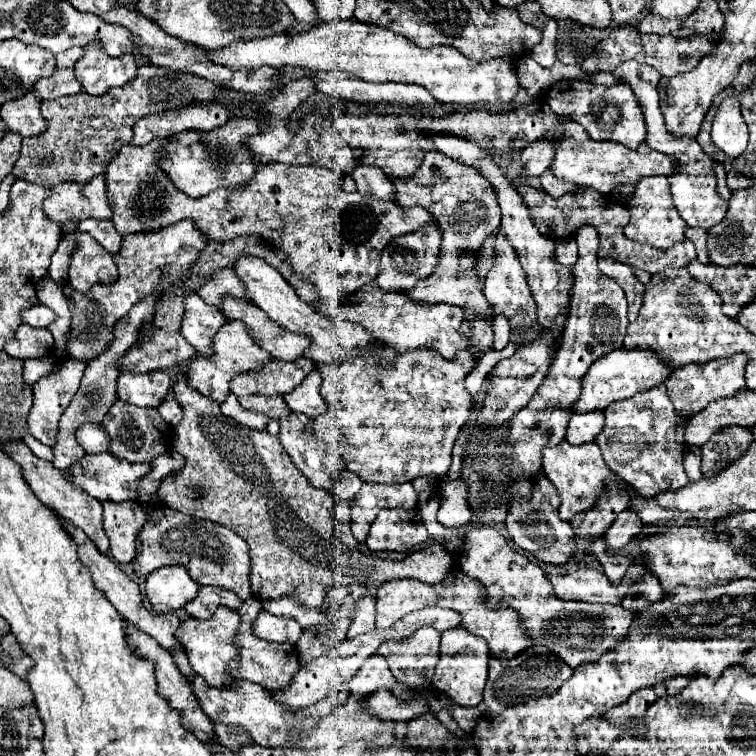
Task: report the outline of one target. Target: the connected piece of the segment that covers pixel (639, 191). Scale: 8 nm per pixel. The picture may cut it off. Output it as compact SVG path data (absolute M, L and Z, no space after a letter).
M644 177L636 183L636 195L632 197L630 211L630 223L626 227L626 237L638 243L648 243L656 249L668 249L684 239L686 223L676 215L676 207L672 207L672 197L668 195L668 181L666 177Z

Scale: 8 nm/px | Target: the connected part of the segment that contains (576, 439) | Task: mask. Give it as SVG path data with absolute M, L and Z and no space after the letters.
M602 411L572 413L568 431L566 431L566 441L572 445L590 443L600 435L602 429L604 429L604 413Z

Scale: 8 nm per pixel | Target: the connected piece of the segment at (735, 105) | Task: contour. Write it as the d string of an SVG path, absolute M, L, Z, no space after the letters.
M726 97L712 123L712 141L730 157L740 156L747 148L749 132L738 97Z

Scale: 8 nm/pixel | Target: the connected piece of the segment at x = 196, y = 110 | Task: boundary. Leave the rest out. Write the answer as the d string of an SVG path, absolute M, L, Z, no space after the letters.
M192 103L184 109L170 109L162 111L160 115L148 115L136 121L130 145L144 147L158 137L172 137L182 131L210 131L224 125L228 117L230 111L222 103L212 103L212 107Z

